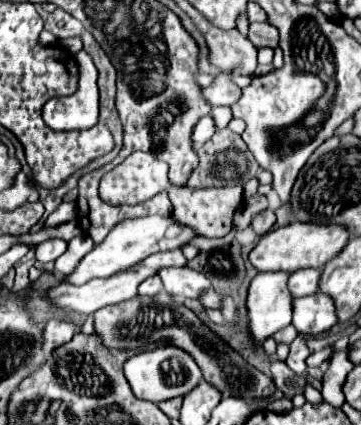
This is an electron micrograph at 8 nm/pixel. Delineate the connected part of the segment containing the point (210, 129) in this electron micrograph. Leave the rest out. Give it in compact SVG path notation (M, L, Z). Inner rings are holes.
M211 114L203 116L203 118L197 122L195 130L193 130L193 144L195 144L195 148L199 148L201 144L205 144L205 142L213 136L215 130L217 130L217 128L215 128L215 124L213 124Z

